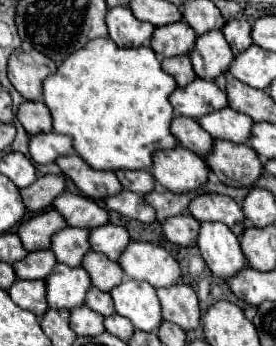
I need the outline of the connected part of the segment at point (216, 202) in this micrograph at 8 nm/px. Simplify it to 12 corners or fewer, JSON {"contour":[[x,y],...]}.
{"contour":[[199,195],[189,205],[197,221],[221,221],[237,237],[245,213],[225,195]]}

